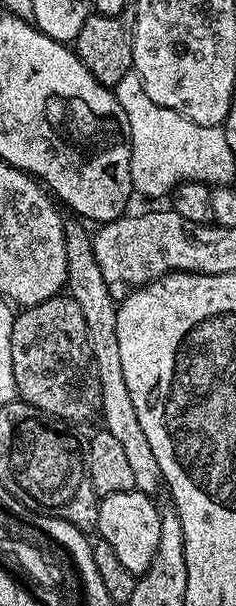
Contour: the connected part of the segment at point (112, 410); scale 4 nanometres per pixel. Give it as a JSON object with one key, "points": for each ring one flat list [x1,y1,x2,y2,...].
{"points":[[72,222,66,224,65,230,65,260,66,260,66,288,68,289,68,295,78,303,80,306,80,310,84,314,84,326,88,330,88,346,90,347,90,354,94,362,94,371,98,377,98,385,100,386,100,390,102,391,102,406,100,409,100,418,103,419,106,424,104,424,104,430,108,434,113,434,113,436,119,440,122,445,122,448,125,451,126,457,128,457,128,462,132,469,132,474,136,477,136,482,134,483,135,489,139,492,144,492,147,494,154,494,154,491,159,487,160,489,163,487,164,481,162,479,162,471,160,470,160,466,156,466,156,458,152,454,152,446,148,446,148,438,144,435,144,429,140,426,140,418,136,418,136,406,132,406,132,394,128,394,128,386,124,382,124,366,120,363,120,345,116,338,116,314,118,313,119,301,112,299,110,296,110,291,108,290,108,282,104,282,104,274,100,274,100,266,95,262,95,252,94,245,91,233,88,231,86,233,87,225,82,222,74,222,78,224,72,224]]}

